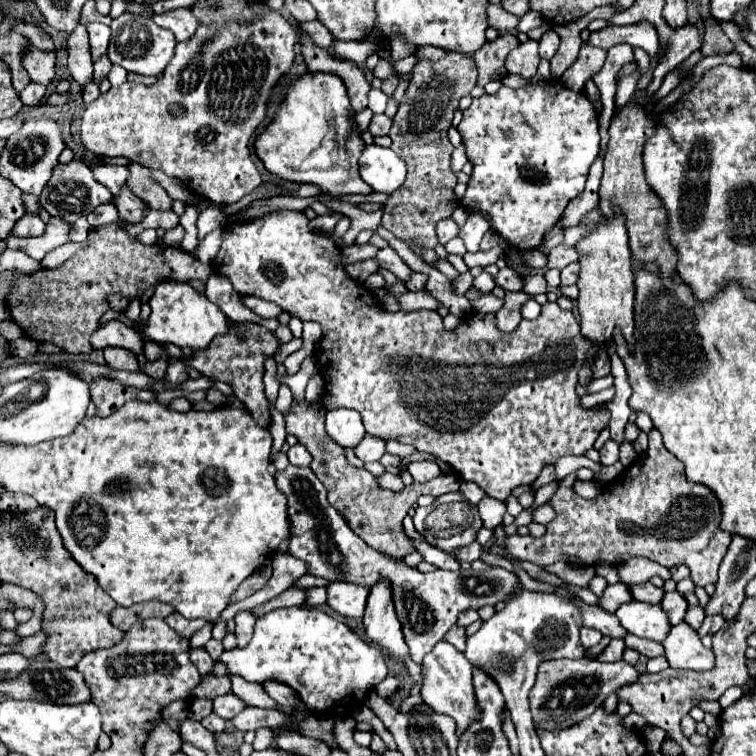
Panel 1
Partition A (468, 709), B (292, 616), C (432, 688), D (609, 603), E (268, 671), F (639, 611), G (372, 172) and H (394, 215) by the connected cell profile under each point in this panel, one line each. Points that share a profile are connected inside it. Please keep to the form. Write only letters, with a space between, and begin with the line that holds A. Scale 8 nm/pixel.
A C
B E
D
F
G
H

